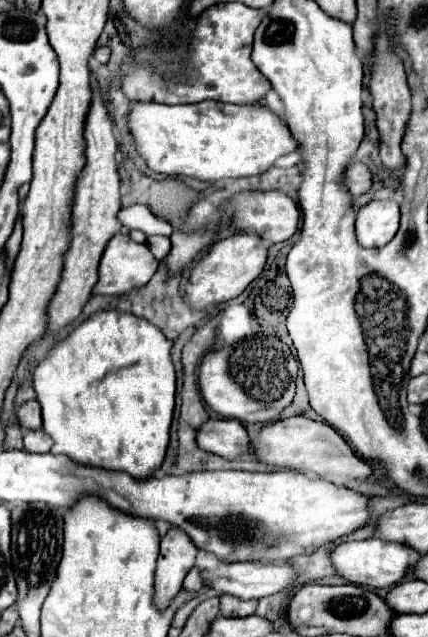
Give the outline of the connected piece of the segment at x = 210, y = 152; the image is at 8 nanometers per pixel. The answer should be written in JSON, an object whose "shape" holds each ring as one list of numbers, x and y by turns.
{"shape":[[220,101,194,105,134,103,128,127,138,153,146,159,150,169,200,181,262,175,278,157,298,149,288,125,264,105,230,105]]}

